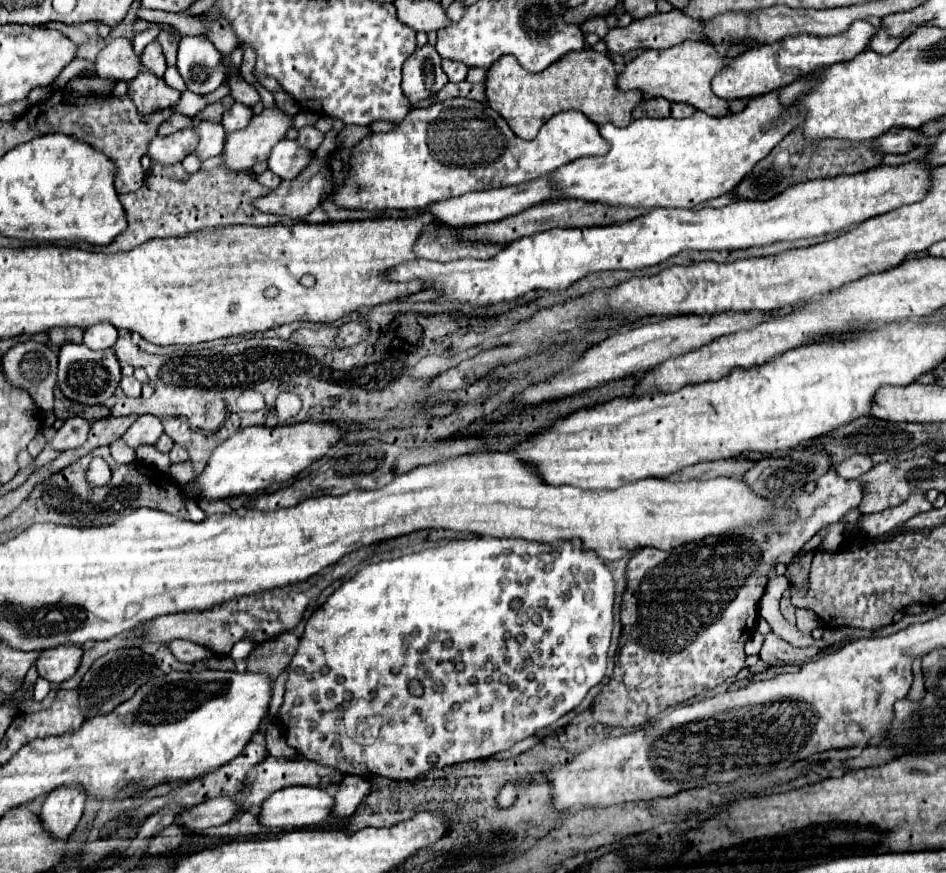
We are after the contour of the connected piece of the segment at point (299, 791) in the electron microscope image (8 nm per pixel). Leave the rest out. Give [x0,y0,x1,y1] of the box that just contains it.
[259,786,333,830]

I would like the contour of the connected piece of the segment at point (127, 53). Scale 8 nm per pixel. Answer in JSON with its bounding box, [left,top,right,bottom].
[95,38,143,82]

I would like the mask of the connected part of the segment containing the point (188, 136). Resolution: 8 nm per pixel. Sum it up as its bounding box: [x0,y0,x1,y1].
[147,124,197,164]

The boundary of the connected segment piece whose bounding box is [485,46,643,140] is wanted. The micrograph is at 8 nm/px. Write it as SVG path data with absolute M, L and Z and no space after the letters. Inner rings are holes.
M589 46L581 52L569 52L569 56L563 56L553 64L553 68L545 68L545 72L525 72L513 56L503 56L487 72L485 94L489 106L499 112L499 116L507 120L509 128L523 140L533 140L545 120L563 110L579 110L599 126L607 122L627 126L631 122L631 110L643 100L639 90L619 90L611 58Z

